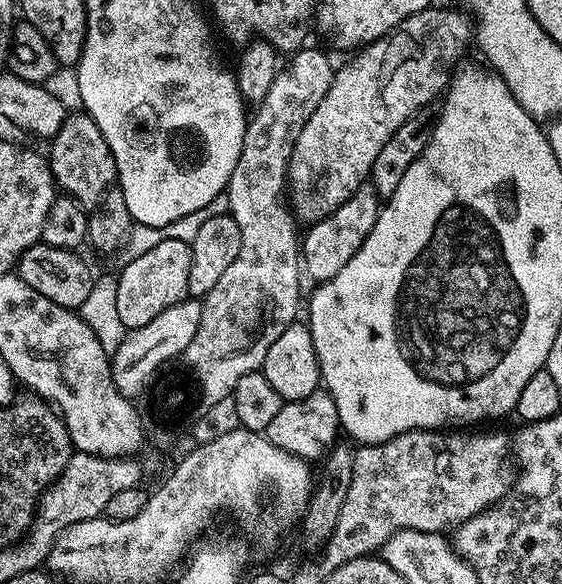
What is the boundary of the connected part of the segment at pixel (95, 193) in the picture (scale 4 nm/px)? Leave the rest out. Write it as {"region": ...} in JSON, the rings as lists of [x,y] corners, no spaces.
{"region":[[[85,112],[77,113],[67,113],[64,124],[60,124],[60,132],[49,139],[48,161],[57,189],[74,198],[83,208],[93,208],[115,185],[118,176],[116,160],[112,156],[112,148],[108,148],[104,140],[104,132],[96,128],[96,120]]]}

